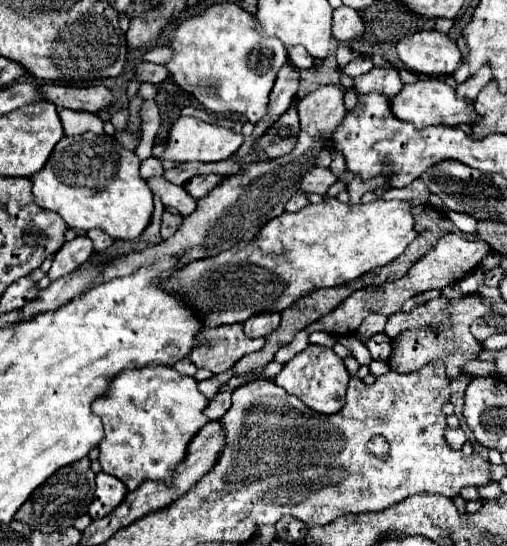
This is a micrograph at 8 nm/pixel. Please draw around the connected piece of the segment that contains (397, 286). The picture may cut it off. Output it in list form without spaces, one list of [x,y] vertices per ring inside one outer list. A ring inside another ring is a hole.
[[[458,234],[442,236],[440,242],[426,256],[422,256],[400,280],[394,280],[394,282],[388,282],[388,284],[382,284],[382,286],[368,286],[368,288],[356,290],[338,308],[334,308],[330,314],[322,316],[314,324],[310,324],[304,330],[300,330],[290,344],[286,344],[284,348],[280,348],[276,352],[274,360],[278,364],[288,362],[296,352],[302,352],[308,346],[308,336],[312,332],[316,332],[316,330],[322,330],[322,332],[328,332],[328,334],[334,334],[334,336],[354,334],[354,330],[364,322],[366,316],[370,316],[370,314],[390,316],[390,314],[394,314],[394,312],[398,312],[402,308],[404,300],[408,300],[408,298],[412,298],[416,294],[422,294],[426,290],[442,290],[444,286],[448,286],[452,282],[458,282],[466,272],[478,268],[482,256],[488,250],[490,250],[488,244],[482,242],[482,240],[476,240],[476,238],[464,238],[464,236],[458,236]]]

